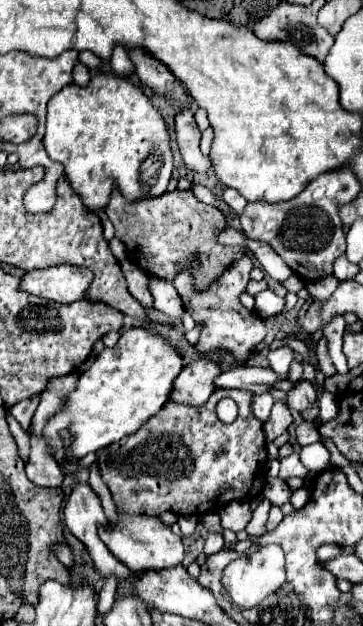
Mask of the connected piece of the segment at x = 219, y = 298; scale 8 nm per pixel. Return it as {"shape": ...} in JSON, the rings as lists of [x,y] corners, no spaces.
{"shape":[[[248,256],[240,258],[240,262],[234,262],[222,274],[222,278],[216,280],[216,286],[212,286],[212,290],[204,294],[196,294],[196,290],[192,290],[192,276],[188,276],[188,272],[180,272],[180,276],[176,276],[174,286],[184,300],[184,308],[192,314],[196,324],[202,324],[200,338],[194,344],[198,352],[214,352],[214,350],[230,352],[232,358],[238,364],[242,364],[266,338],[266,324],[262,322],[262,318],[256,312],[246,310],[238,300],[238,296],[246,290],[246,284],[250,282],[250,270],[252,270],[250,258]]]}

